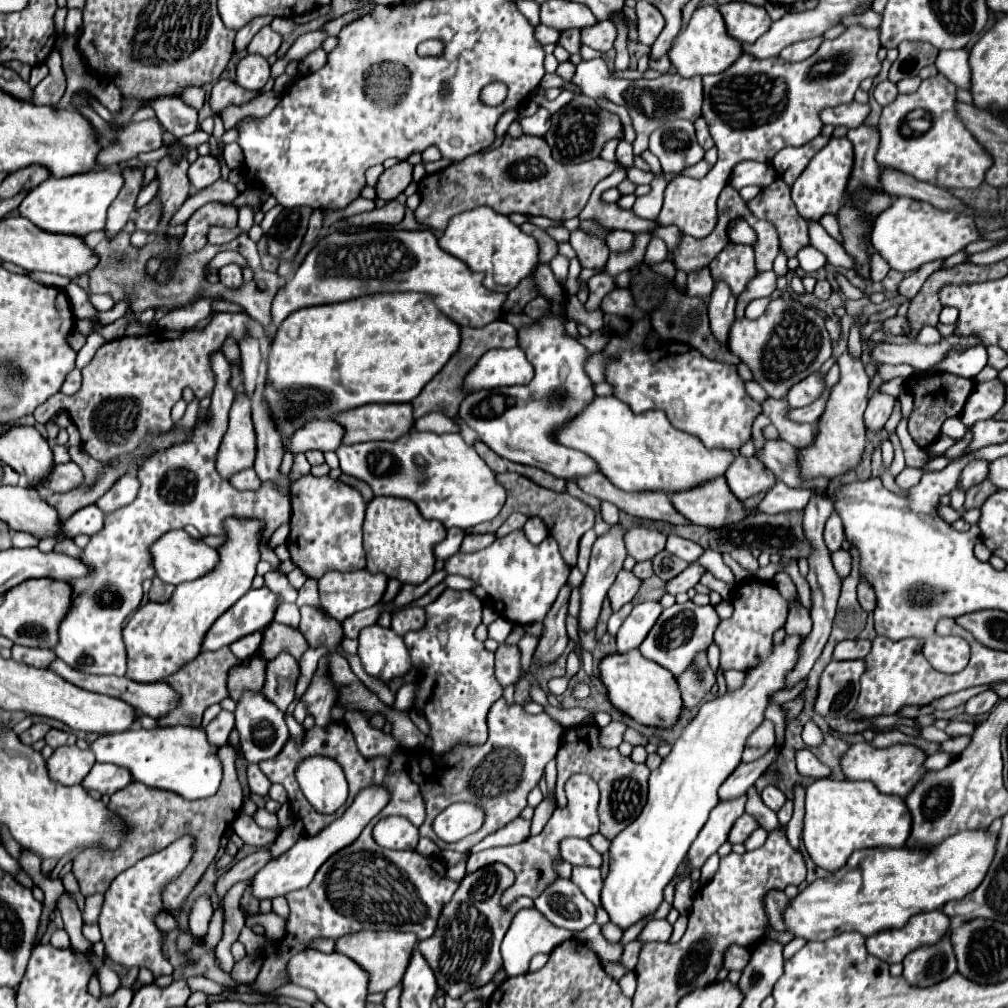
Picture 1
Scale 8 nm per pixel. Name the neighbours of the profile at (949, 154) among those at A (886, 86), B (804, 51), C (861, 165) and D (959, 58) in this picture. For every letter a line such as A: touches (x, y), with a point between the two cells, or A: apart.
A: touches (893, 101)
B: apart
C: touches (877, 147)
D: touches (947, 78)

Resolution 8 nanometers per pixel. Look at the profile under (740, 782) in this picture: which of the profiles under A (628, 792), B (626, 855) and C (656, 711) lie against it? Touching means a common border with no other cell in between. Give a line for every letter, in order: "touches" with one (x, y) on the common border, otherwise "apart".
A: apart
B: touches (725, 780)
C: apart

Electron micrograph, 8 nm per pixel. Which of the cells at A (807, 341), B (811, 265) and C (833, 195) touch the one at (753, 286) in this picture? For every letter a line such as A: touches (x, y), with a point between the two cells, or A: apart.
A: touches (734, 310)
B: apart
C: apart

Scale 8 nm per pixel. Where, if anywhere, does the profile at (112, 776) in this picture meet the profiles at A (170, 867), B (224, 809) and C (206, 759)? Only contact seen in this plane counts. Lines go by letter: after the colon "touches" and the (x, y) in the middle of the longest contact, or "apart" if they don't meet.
A: apart
B: touches (119, 789)
C: touches (118, 765)

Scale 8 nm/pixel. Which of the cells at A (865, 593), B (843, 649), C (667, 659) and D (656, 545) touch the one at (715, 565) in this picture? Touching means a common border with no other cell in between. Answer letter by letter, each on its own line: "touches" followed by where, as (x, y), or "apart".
A: apart
B: apart
C: apart
D: apart

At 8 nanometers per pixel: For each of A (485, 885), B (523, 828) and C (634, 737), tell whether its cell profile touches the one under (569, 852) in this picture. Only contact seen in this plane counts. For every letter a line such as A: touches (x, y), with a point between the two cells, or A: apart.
A: apart
B: apart
C: apart

